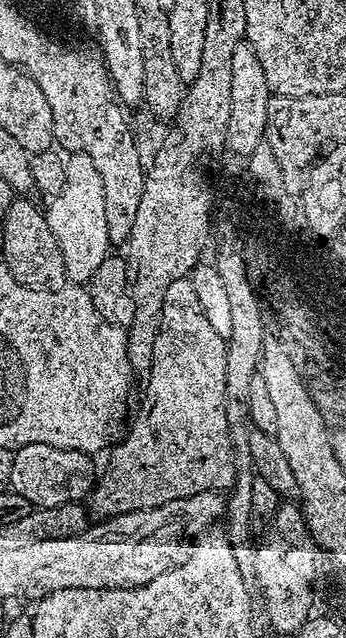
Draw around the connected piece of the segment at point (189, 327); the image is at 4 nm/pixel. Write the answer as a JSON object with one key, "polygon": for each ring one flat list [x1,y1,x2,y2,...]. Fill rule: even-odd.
{"polygon":[[190,277,172,281,168,285,168,293,164,295,162,302,162,317,158,320,158,332,154,334,154,345,149,348,150,355,150,384,146,387,146,399,150,402,150,407,146,407,139,413,126,435,126,440,114,451,114,456,110,459,110,469,108,475,97,482,92,494,88,499,88,507,91,512,94,511,101,517,113,517,115,515,126,515,130,511,143,511,149,507,159,507,168,501,177,499,187,499,193,495,199,495,205,491,225,492,225,487,233,488,236,483,236,466,234,460,234,449,230,442,230,423,226,416,226,383,225,383,225,365,226,365,226,346,227,340,222,339,220,333,212,327,204,309,201,307,200,299,197,296,193,281]]}

